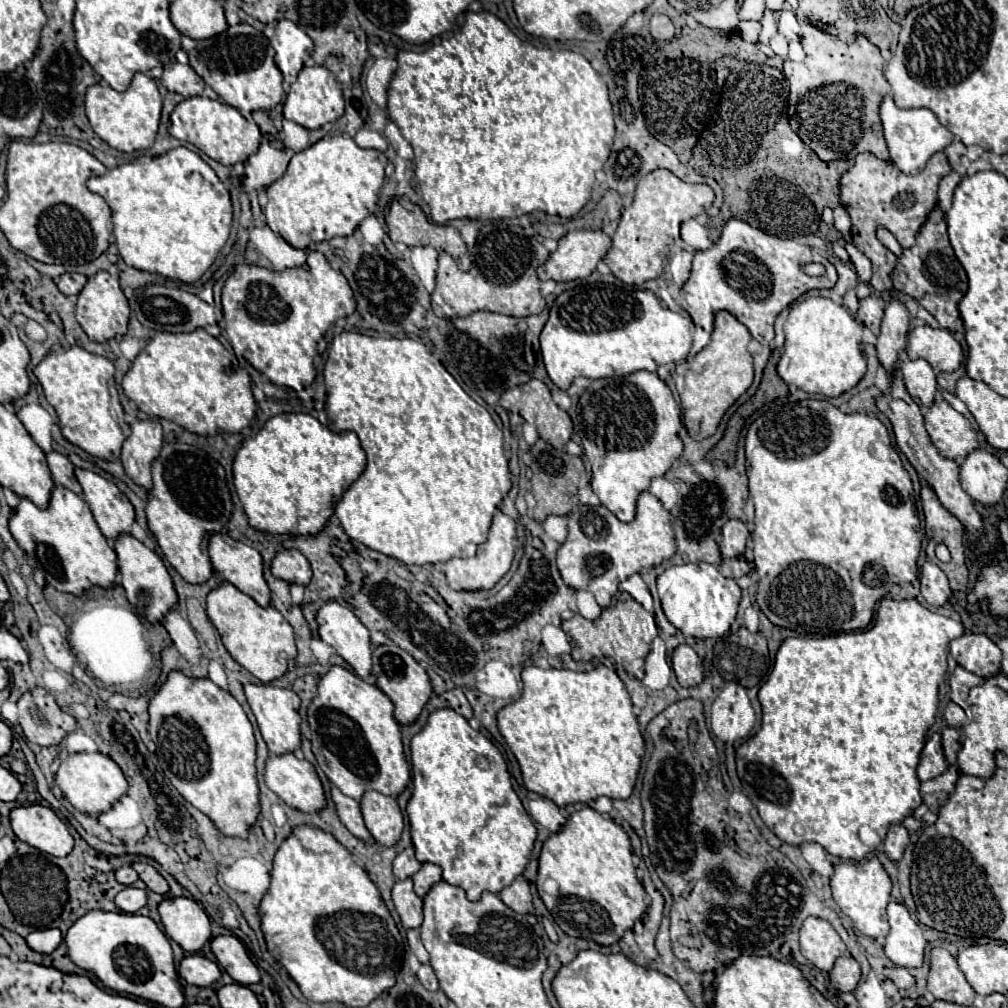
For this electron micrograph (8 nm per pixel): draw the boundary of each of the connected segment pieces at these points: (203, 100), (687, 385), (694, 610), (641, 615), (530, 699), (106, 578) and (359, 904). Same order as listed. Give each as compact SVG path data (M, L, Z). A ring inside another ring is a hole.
M190 97L176 105L170 115L170 135L196 145L202 153L222 165L244 163L252 153L258 151L260 145L260 129L256 123L248 123L238 109L228 103L212 101L208 97Z
M720 311L716 313L716 325L710 345L706 345L698 355L688 353L684 361L660 365L668 367L669 373L671 372L671 378L662 379L673 393L677 393L678 396L680 394L679 403L682 399L684 425L692 439L700 441L714 435L726 409L752 385L754 365L752 355L748 353L750 339L750 331L734 315L730 315L728 311ZM675 374L678 375L676 379Z
M686 563L674 565L658 575L658 593L666 619L690 637L722 637L730 631L740 603L740 587L734 579L726 579L716 565Z
M620 593L616 603L604 609L602 617L594 621L575 614L571 619L563 621L562 629L569 635L573 647L571 656L576 661L589 661L593 658L610 658L615 664L621 665L636 679L644 677L644 657L650 651L650 641L654 639L654 617L650 617L644 607L638 607L630 595Z
M604 665L588 671L588 673L576 673L576 671L568 671L568 669L540 669L540 667L524 667L522 671L522 681L524 681L524 691L522 691L522 697L510 705L506 705L504 709L498 711L498 729L502 733L502 737L506 739L506 743L514 743L516 739L518 741L524 741L524 749L512 749L512 753L516 755L518 763L520 763L520 769L522 769L522 777L524 777L524 785L526 789L542 795L542 797L548 797L552 799L558 807L566 807L566 805L574 805L574 803L592 803L596 801L598 797L608 797L608 799L628 799L632 795L632 789L636 785L636 777L638 777L638 769L640 769L640 761L642 761L642 755L646 751L644 747L644 737L640 733L640 727L638 727L638 719L636 715L632 713L632 701L630 701L630 695L624 687L624 683L620 681L620 677L616 675L614 669L608 669Z
M56 485L52 489L48 509L38 509L30 499L22 499L10 517L10 533L28 557L36 559L36 567L44 571L46 583L58 591L82 597L90 585L110 589L116 585L118 557L108 545L98 523L94 523L88 503L74 491Z
M300 825L280 845L272 883L260 903L268 951L286 967L306 999L366 1007L394 985L404 963L404 941L378 887L326 831Z

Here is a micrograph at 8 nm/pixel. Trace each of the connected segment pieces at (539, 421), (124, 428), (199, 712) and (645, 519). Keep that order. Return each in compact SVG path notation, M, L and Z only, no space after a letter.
M530 379L522 385L520 415L528 423L536 423L540 437L552 447L564 447L572 437L570 415L552 401L550 389L538 379Z
M70 347L64 353L52 351L34 369L34 373L44 387L48 403L56 409L62 435L72 445L98 459L118 461L122 443L130 435L130 425L124 420L125 412L114 379L114 365L82 347Z
M172 671L168 681L150 699L150 735L156 743L156 755L164 775L178 793L212 819L212 823L228 837L246 839L250 827L260 815L260 787L256 779L256 739L250 719L242 705L210 679L190 679L182 671Z
M640 493L636 505L636 517L632 523L618 521L604 505L580 507L568 515L568 537L558 549L558 569L562 579L574 591L590 591L600 607L612 603L618 585L626 581L632 573L660 565L670 559L676 551L674 529L668 511L650 495Z

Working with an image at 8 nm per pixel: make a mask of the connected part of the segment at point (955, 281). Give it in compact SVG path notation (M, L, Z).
M940 207L932 209L932 213L928 215L926 223L922 225L916 237L916 245L910 249L904 249L902 255L898 257L894 273L892 273L892 283L900 293L914 297L926 311L930 311L942 329L948 329L952 333L964 331L956 305L968 289L968 279L966 279L966 271L962 269L948 241L946 217Z

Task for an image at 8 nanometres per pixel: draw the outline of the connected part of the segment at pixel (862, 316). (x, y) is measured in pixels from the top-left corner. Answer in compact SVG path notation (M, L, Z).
M870 295L870 297L866 297L866 299L860 301L858 319L860 319L874 335L880 333L882 315L884 315L884 301L880 301L876 295Z

